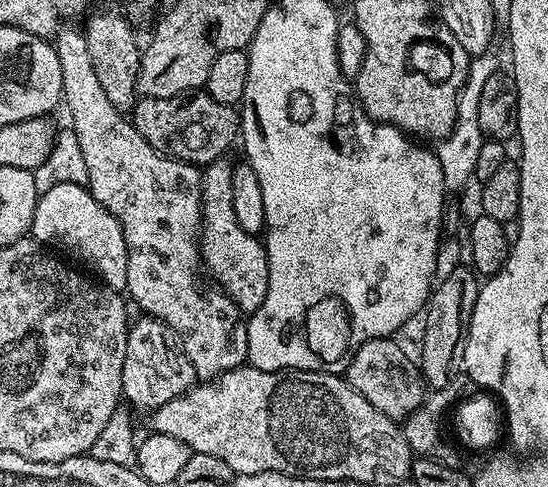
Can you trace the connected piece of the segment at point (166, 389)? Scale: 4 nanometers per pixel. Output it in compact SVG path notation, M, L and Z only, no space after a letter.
M140 316L128 327L126 340L126 360L122 364L122 395L123 401L133 411L157 410L162 404L182 396L187 390L197 385L198 379L194 372L194 364L186 356L176 337L168 325L157 318Z

